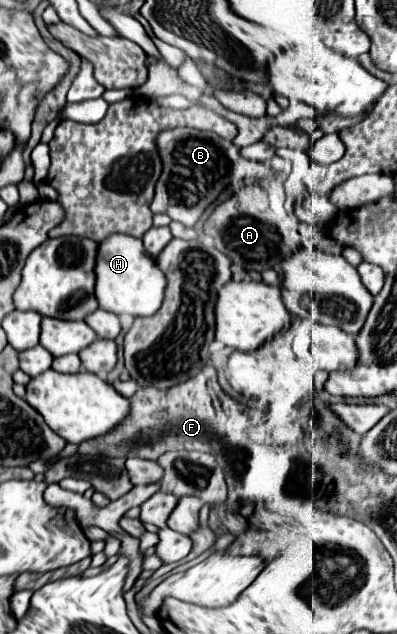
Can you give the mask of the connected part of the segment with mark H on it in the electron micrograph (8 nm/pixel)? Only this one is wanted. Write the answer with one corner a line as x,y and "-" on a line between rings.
112,233
104,241
98,243
98,261
96,261
96,285
94,293
100,309
122,315
128,313
132,317
138,315
154,315
160,309
166,277
158,269
156,261
142,247
142,239

